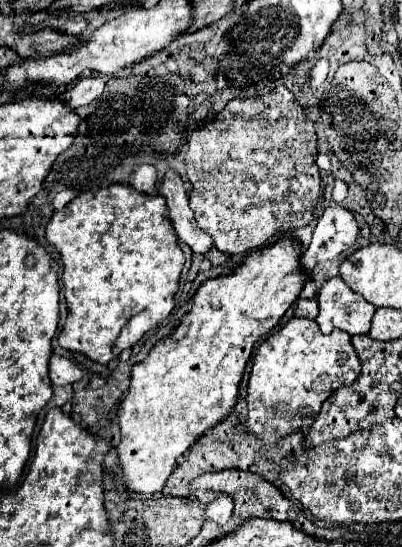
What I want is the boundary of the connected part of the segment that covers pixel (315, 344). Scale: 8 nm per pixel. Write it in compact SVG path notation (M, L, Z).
M292 318L280 332L272 334L270 338L266 338L266 340L258 346L258 350L256 350L254 364L252 364L252 372L250 372L250 380L248 380L248 398L246 398L246 402L248 402L248 428L250 428L250 432L252 432L254 436L262 438L264 444L274 444L276 440L280 440L280 438L284 438L284 436L288 436L288 434L292 434L292 432L298 432L298 430L308 428L308 426L314 422L314 418L318 416L322 402L324 402L334 390L338 390L340 386L348 386L348 384L352 384L352 382L358 378L358 374L360 374L360 360L358 360L356 350L354 350L352 344L350 344L350 336L348 336L346 332L334 328L330 334L322 334L316 322L306 320L306 318Z

